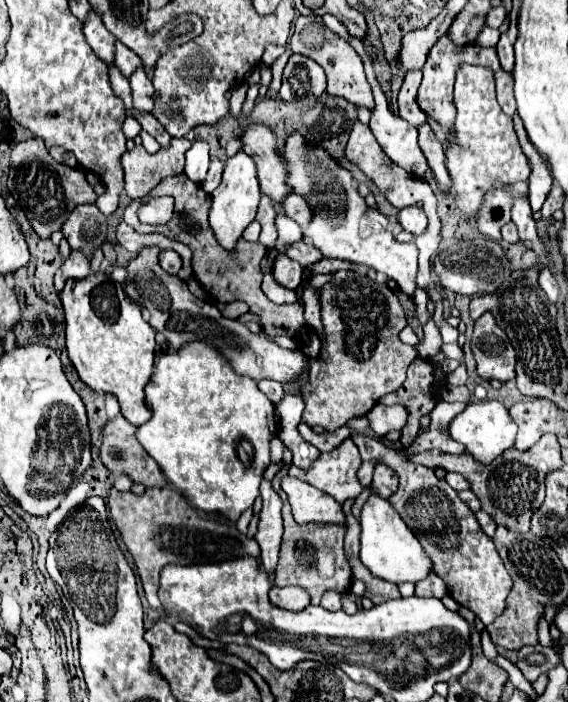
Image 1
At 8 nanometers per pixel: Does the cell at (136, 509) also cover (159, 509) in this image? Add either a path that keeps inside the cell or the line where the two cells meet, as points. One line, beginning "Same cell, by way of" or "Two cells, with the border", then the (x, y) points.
Same cell, by way of (147, 514)

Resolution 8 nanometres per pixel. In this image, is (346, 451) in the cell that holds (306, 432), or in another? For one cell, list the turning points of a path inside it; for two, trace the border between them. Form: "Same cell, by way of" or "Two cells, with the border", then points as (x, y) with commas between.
Two cells, with the border (321, 452), (333, 451), (344, 439), (349, 438)

